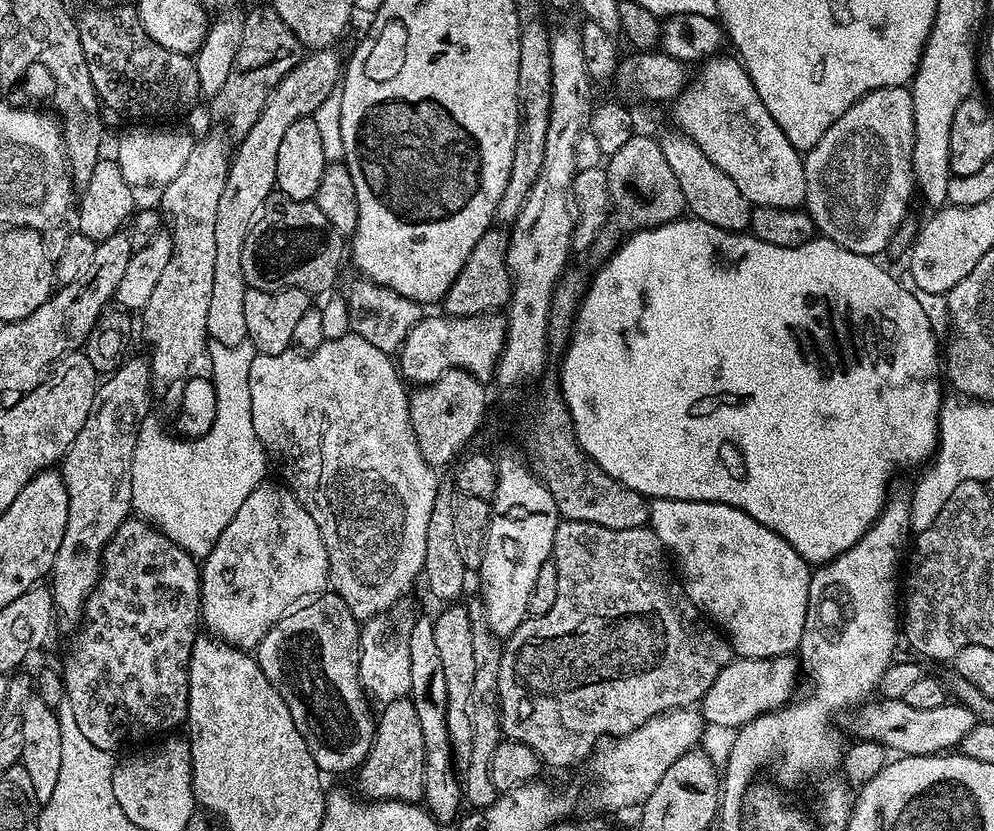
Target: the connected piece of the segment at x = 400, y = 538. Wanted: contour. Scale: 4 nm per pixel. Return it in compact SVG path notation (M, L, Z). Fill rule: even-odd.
M346 334L342 338L324 339L313 352L307 354L300 350L289 350L269 356L257 354L254 362L250 362L250 410L254 414L254 434L258 434L269 457L275 463L276 460L280 463L285 476L283 479L290 485L298 502L302 502L306 514L310 514L310 518L318 522L318 530L322 534L322 542L326 546L328 555L328 582L331 591L339 594L342 602L350 606L354 618L361 622L388 614L388 611L415 586L416 580L418 584L424 570L426 526L430 523L430 510L434 510L434 498L438 491L436 485L438 472L429 466L426 458L422 458L422 450L418 450L408 409L409 395L409 389L393 357L387 352L378 350L378 346L370 346L370 342L366 342L366 338L361 336Z

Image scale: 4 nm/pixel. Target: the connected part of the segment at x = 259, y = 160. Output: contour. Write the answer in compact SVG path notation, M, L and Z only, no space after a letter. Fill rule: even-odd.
M321 48L307 53L296 65L290 74L286 74L278 82L278 86L268 93L268 101L258 114L258 122L250 126L248 133L239 137L237 148L228 165L226 190L222 190L222 198L218 198L218 218L214 218L214 290L210 293L210 311L206 313L208 335L215 343L222 346L238 346L248 339L246 330L246 290L248 283L242 274L242 246L246 242L248 232L252 228L254 217L273 195L276 188L276 171L278 170L278 146L286 134L290 122L301 120L304 116L311 116L330 93L337 91L342 80L342 56L332 48Z

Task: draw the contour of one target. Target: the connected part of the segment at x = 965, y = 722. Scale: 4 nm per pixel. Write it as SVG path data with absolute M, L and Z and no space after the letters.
M904 699L874 700L865 703L857 711L861 712L853 718L855 735L862 740L878 742L900 756L934 756L959 749L962 738L966 738L966 734L970 734L978 723L976 715L959 702L949 702L930 710L917 710L915 706L906 706Z

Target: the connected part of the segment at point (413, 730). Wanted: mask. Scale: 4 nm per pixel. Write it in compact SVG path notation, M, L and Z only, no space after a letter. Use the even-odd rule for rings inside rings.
M405 698L403 700L392 701L389 704L383 705L379 709L378 719L376 721L376 737L370 746L370 754L366 754L364 763L358 769L360 775L360 792L361 797L367 798L369 801L373 800L406 800L409 802L420 802L424 799L424 763L426 762L426 746L422 742L422 725L418 722L418 710L414 710L411 699Z

